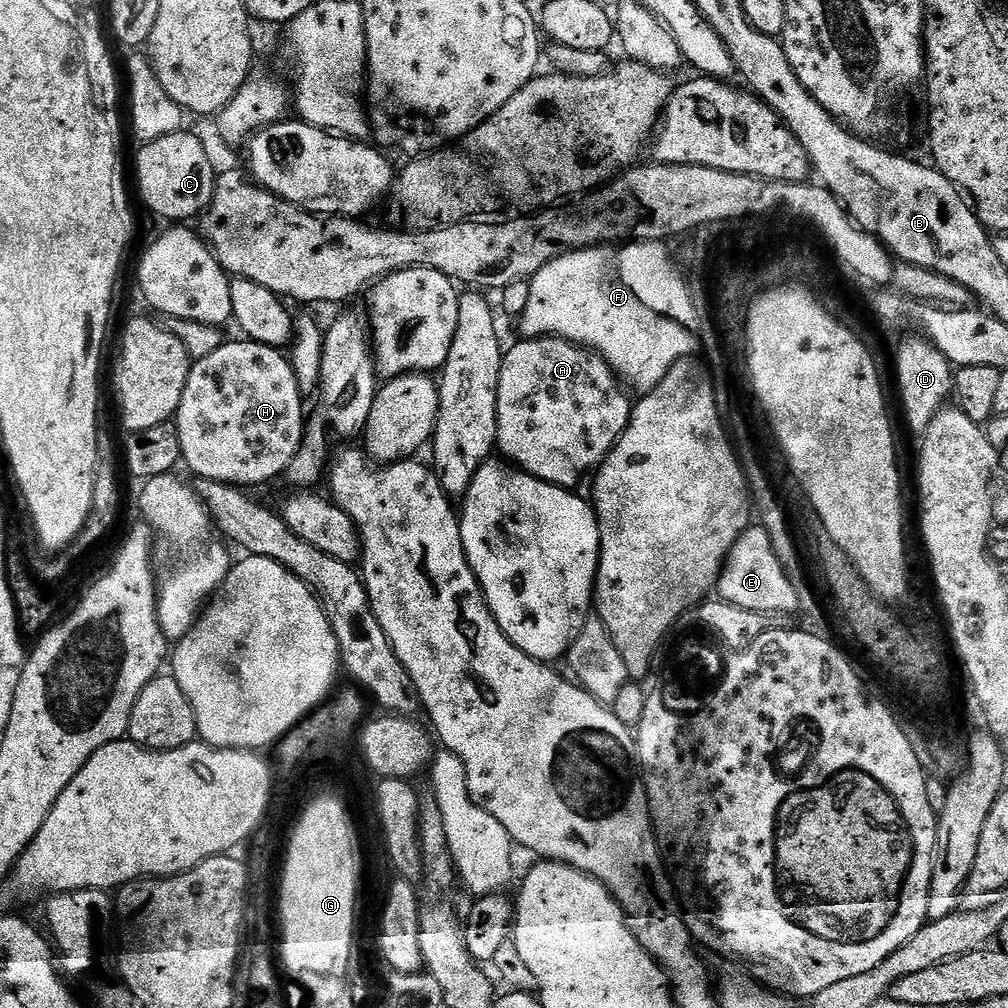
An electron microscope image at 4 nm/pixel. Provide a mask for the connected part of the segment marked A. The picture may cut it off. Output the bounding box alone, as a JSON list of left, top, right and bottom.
[496,336,634,489]

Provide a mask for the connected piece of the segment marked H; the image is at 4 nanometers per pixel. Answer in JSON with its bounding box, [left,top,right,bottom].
[174,338,305,486]

